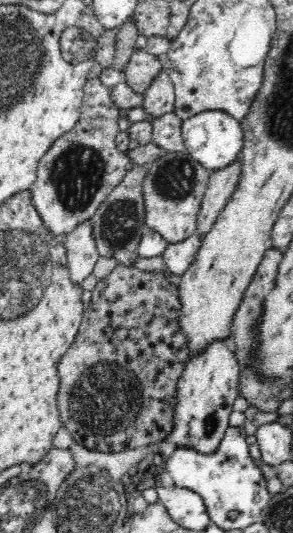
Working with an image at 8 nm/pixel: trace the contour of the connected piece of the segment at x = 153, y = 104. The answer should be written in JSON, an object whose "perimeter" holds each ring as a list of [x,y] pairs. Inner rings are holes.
{"perimeter":[[[161,70],[147,87],[142,107],[149,112],[151,118],[159,118],[174,110],[175,100],[176,95],[171,77],[167,70]]]}

